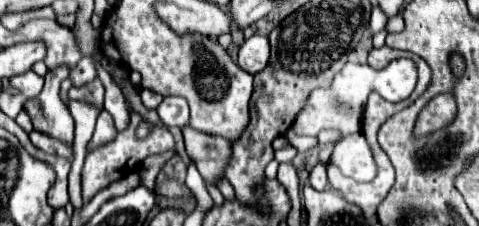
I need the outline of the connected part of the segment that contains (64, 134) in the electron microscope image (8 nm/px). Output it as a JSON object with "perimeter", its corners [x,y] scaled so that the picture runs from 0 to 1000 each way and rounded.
{"perimeter":[[[100,305],[88,412],[54,456],[54,491],[67,518],[71,571],[84,571],[117,615],[150,633],[154,535],[125,438],[125,367],[142,341],[142,323],[142,305]]]}

